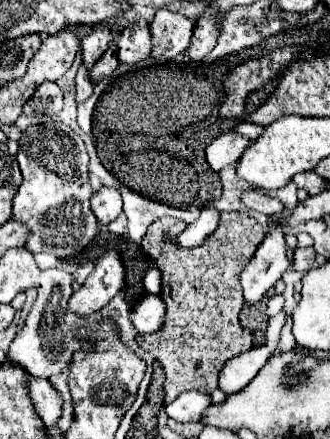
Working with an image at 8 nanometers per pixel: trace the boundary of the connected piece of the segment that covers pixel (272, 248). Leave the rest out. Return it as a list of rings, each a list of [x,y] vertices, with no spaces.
[[[280,226],[266,234],[250,264],[252,270],[244,268],[244,272],[240,274],[240,284],[244,288],[246,302],[254,304],[274,286],[276,280],[280,280],[282,272],[288,268],[286,242]]]

